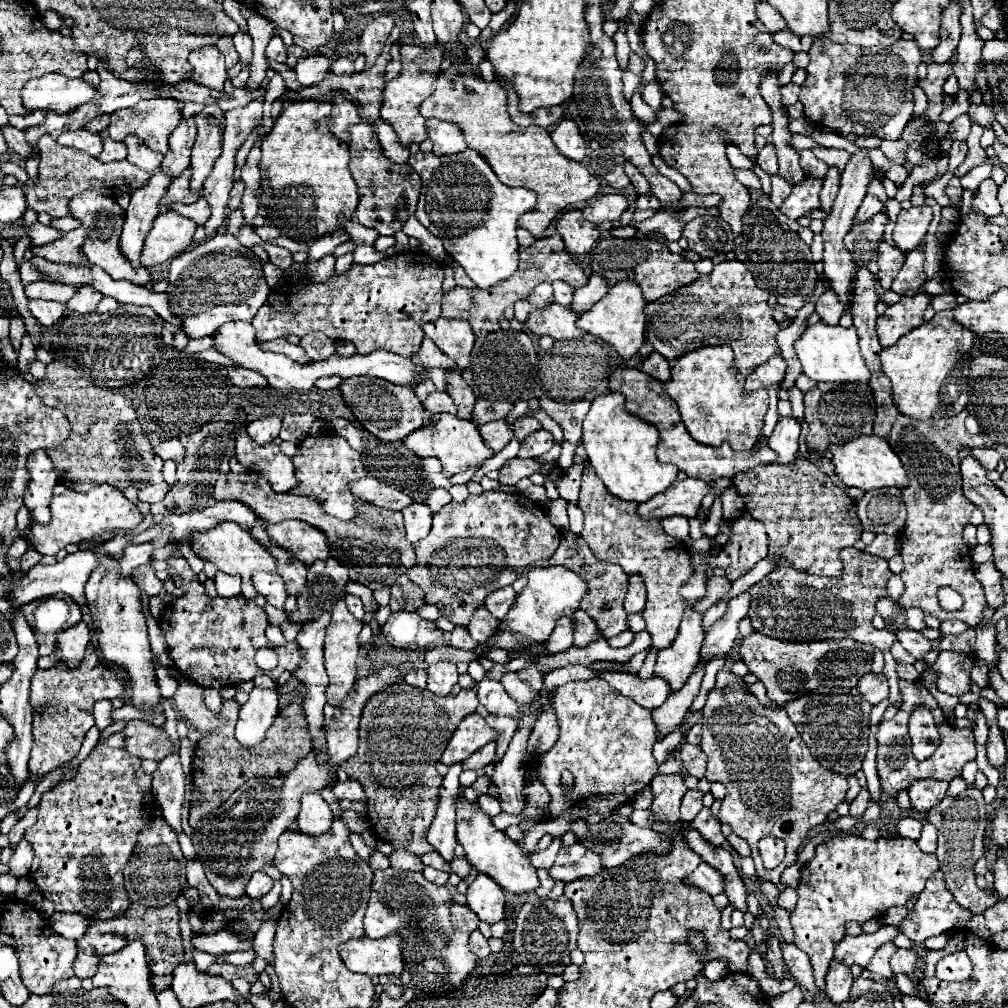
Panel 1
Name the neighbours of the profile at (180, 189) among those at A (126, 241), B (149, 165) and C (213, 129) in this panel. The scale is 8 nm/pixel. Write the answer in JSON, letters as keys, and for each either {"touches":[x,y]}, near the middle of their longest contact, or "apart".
{"A":{"touches":[162,197]},"B":"apart","C":{"touches":[190,182]}}

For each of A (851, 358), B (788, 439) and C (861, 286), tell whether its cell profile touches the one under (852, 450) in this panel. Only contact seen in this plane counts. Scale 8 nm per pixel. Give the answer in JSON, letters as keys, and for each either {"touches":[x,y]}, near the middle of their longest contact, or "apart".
{"A":"apart","B":"apart","C":{"touches":[896,455]}}

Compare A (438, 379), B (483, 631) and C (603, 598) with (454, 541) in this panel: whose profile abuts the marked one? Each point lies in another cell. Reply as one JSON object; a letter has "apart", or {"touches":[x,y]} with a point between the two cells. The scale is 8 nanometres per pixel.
{"A":"apart","B":{"touches":[472,612]},"C":{"touches":[558,545]}}

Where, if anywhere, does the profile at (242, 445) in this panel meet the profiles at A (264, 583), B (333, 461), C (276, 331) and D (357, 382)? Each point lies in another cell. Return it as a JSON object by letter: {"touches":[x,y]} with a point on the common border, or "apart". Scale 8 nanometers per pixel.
{"A":"apart","B":{"touches":[294,474]},"C":"apart","D":"apart"}

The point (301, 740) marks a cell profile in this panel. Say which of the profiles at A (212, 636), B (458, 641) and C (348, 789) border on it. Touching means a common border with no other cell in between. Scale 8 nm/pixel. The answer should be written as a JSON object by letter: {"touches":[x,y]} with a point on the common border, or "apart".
{"A":{"touches":[193,682]},"B":"apart","C":"apart"}

